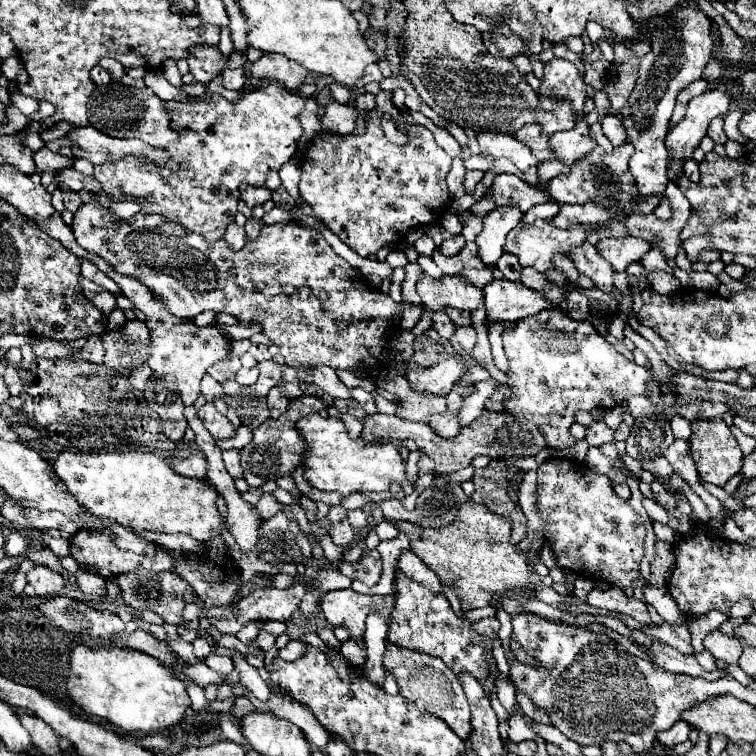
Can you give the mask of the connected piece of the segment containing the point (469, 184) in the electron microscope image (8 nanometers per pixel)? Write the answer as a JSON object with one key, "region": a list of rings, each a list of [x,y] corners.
{"region":[[[467,171],[465,173],[465,179],[463,179],[463,187],[465,187],[465,193],[473,193],[475,191],[475,187],[477,187],[477,183],[483,179],[483,175],[485,175],[485,171]]]}

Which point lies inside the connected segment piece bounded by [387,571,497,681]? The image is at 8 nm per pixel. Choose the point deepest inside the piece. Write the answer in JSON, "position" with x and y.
{"position":[421,620]}

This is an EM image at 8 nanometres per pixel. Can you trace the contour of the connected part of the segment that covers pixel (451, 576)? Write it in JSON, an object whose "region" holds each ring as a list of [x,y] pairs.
{"region":[[[472,501],[463,503],[457,519],[447,527],[423,529],[409,521],[395,521],[395,527],[409,537],[411,551],[421,557],[443,583],[455,589],[463,611],[497,605],[495,595],[505,595],[509,589],[521,589],[529,583],[525,555],[509,543],[511,525],[483,505]]]}

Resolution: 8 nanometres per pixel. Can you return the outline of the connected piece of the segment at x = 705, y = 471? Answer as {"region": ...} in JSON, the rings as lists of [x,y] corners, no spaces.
{"region":[[[697,417],[691,421],[691,447],[689,453],[695,461],[695,467],[699,471],[699,479],[705,483],[713,483],[723,487],[733,475],[741,471],[743,465],[743,453],[739,449],[737,439],[731,435],[727,423],[723,419],[707,419],[707,417]]]}

